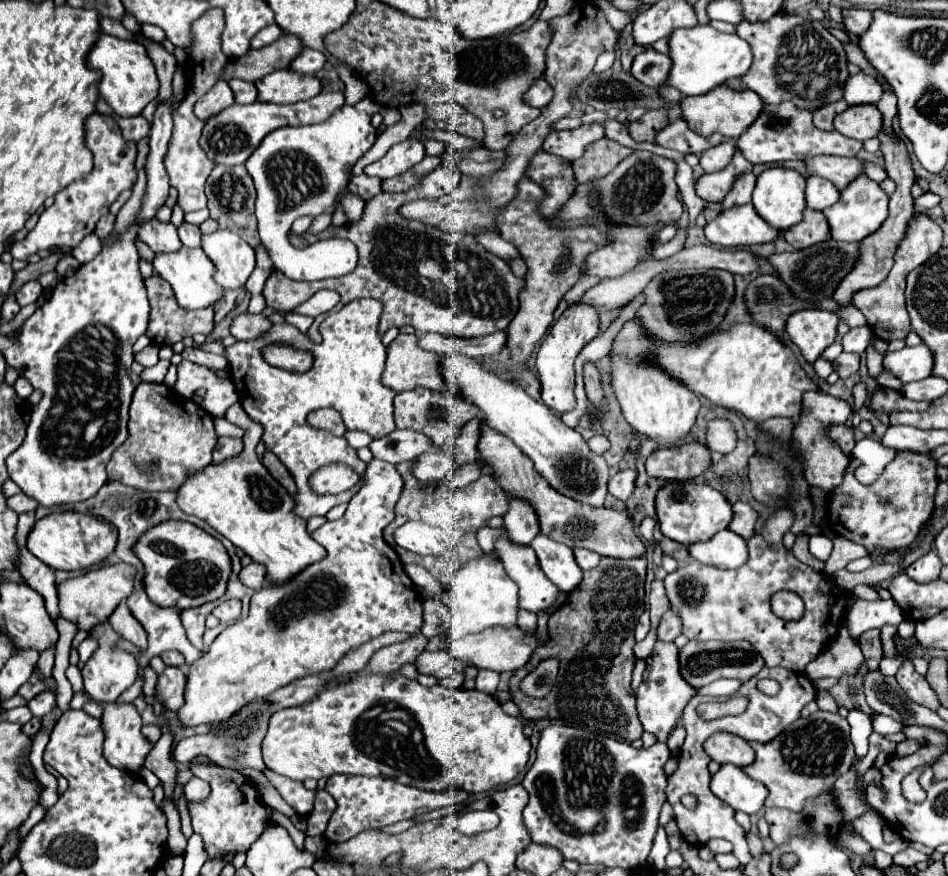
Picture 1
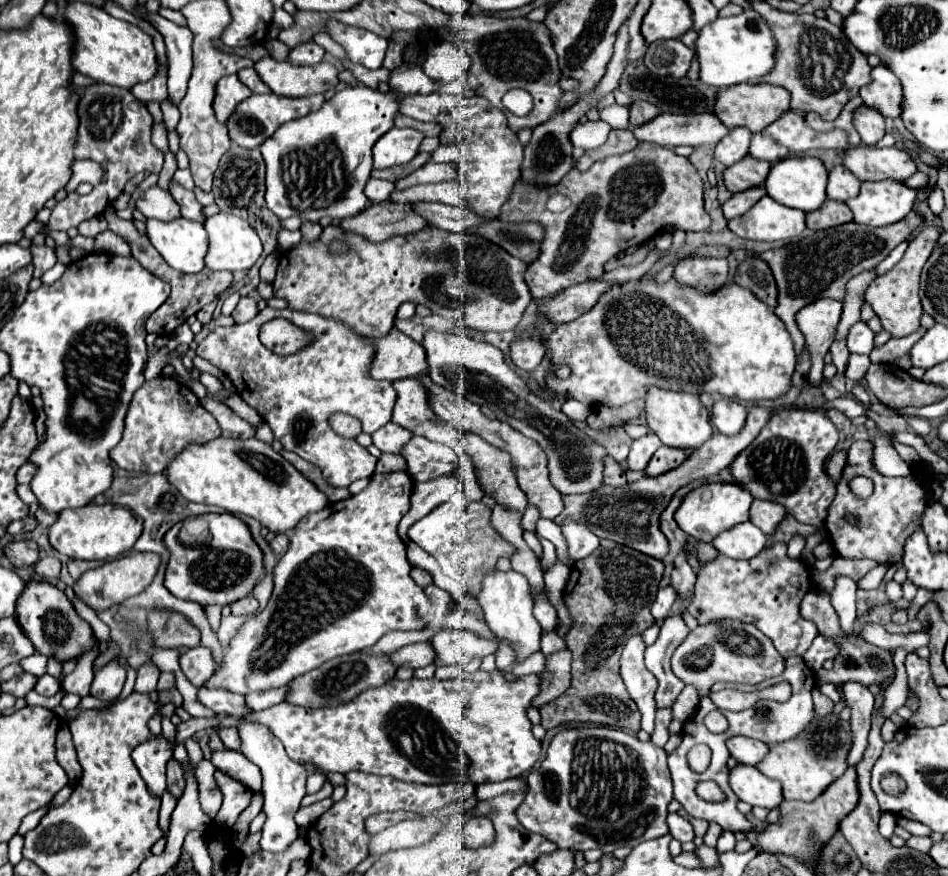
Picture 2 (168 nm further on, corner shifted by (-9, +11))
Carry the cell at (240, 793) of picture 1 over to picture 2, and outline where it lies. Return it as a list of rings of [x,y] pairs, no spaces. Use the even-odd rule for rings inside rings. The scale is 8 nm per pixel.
[[[216,771],[214,779],[224,795],[224,803],[216,813],[216,823],[222,827],[232,827],[240,817],[240,813],[250,805],[254,791],[222,771]]]

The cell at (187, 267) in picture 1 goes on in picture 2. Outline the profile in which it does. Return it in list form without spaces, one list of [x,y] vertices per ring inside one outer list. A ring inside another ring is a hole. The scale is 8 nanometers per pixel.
[[[184,217],[164,223],[146,221],[148,239],[164,257],[164,261],[182,273],[200,273],[208,253],[208,233],[204,225],[196,225]]]

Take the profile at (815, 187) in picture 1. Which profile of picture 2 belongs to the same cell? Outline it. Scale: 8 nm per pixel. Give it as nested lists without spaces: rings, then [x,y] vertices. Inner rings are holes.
[[[836,165],[830,173],[828,173],[828,187],[826,187],[826,195],[828,199],[834,201],[846,201],[850,197],[856,197],[860,189],[860,181],[842,165]]]

